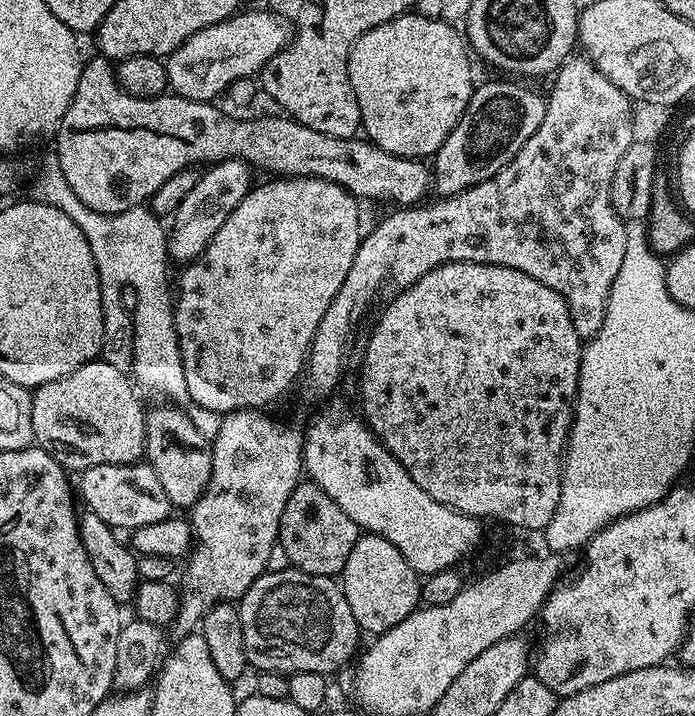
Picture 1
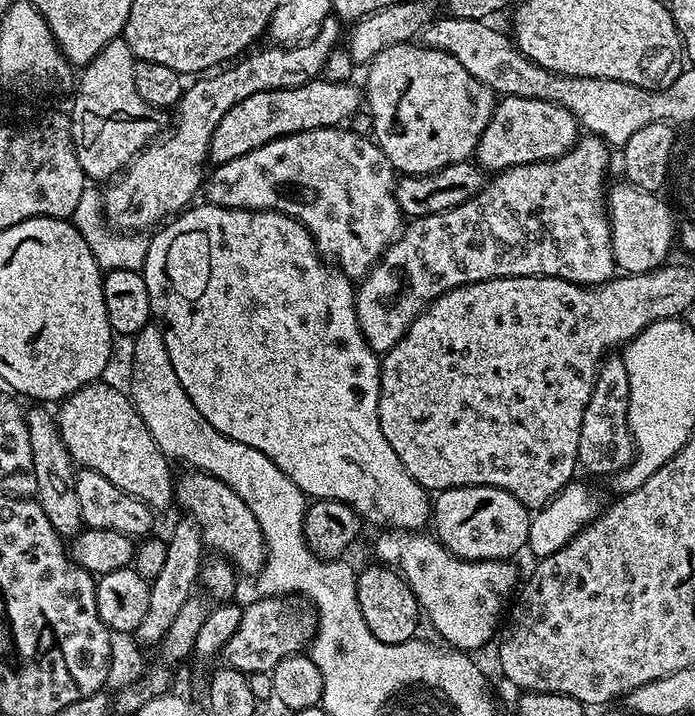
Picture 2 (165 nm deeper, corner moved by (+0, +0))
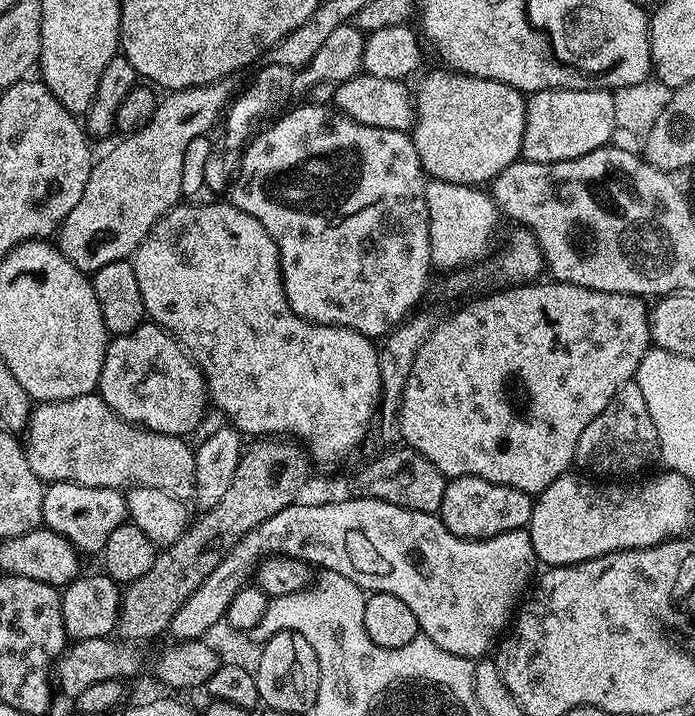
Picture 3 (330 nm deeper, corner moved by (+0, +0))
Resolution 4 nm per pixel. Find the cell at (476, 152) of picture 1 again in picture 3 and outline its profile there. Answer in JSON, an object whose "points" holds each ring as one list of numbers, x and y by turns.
{"points":[[551,88,533,92,526,100,526,126,522,134,522,156,530,162,562,162,582,158,594,150,605,147,616,128,614,96,611,91,566,90]]}

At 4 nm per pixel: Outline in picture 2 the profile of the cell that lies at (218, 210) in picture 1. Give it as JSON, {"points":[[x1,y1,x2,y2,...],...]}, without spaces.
{"points":[[337,126,335,128,319,128,318,130,306,130,298,134,290,134,266,142,266,146,258,146,258,150,250,150,250,154,242,154,242,158,234,158,234,162,215,165,206,180,206,192,208,188,207,203,216,204,219,208,251,208,254,212,281,212,290,218,294,218,310,233,312,239,316,241,316,249,329,264,339,268,349,280,359,281,368,275,373,266,380,261,384,251,400,235,402,231,402,213,396,201,395,186,398,176,392,167,392,163,386,158,386,154,382,154,382,150,376,145,375,139,369,138,367,135,365,135,366,137,359,136,356,132,347,132,346,129,347,127]]}

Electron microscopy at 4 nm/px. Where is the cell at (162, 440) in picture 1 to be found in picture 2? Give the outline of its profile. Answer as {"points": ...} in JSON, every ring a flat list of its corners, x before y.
{"points":[[195,470,185,471,185,476,175,481,174,500,177,505,181,504,189,512,191,523,200,529,201,537,209,549,212,548,223,559,227,560,237,573,248,575,248,578,255,578,264,568,266,562,266,546,264,545,264,535,258,526,258,518,218,478,214,478,209,472,198,472]]}

